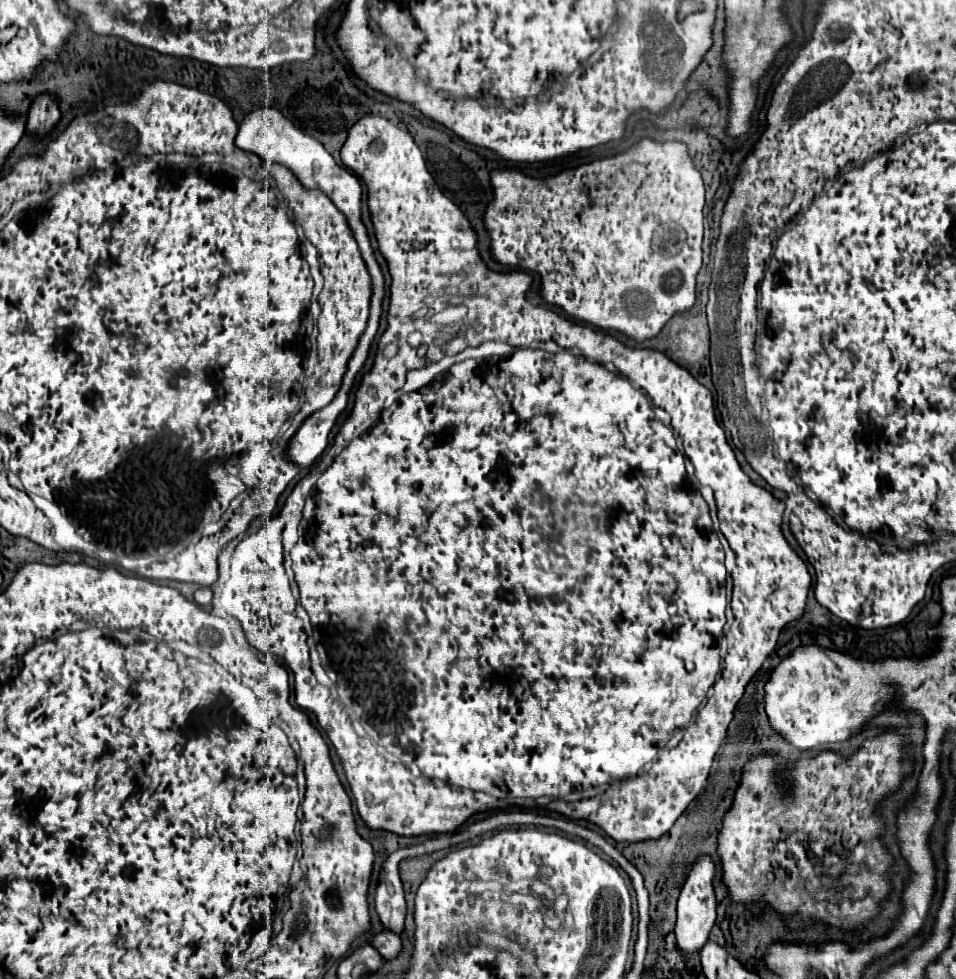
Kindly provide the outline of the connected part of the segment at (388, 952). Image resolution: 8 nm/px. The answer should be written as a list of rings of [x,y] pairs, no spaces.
[[[382,927],[382,931],[378,931],[370,943],[378,949],[384,959],[392,959],[400,951],[400,937],[388,927]]]

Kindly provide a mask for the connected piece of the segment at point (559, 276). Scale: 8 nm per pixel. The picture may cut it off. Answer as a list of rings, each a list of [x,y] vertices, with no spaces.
[[[642,137],[636,145],[630,149],[610,157],[596,159],[592,163],[580,165],[576,169],[564,169],[558,175],[550,175],[544,181],[524,175],[520,171],[512,169],[494,169],[490,173],[490,185],[494,189],[494,199],[484,209],[484,227],[490,237],[490,257],[500,263],[522,271],[532,271],[540,275],[540,295],[546,299],[548,305],[562,307],[570,317],[578,317],[584,323],[596,325],[600,329],[612,329],[618,331],[634,341],[644,341],[656,337],[664,325],[682,311],[688,311],[694,301],[694,285],[696,285],[696,273],[702,266],[703,252],[703,207],[704,207],[704,182],[700,177],[700,171],[694,167],[694,161],[688,153],[688,145],[682,141],[654,141],[650,137]]]

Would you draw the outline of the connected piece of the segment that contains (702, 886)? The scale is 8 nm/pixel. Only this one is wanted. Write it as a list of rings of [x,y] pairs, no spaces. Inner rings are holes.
[[[700,855],[694,865],[692,871],[686,879],[686,883],[682,885],[680,891],[680,899],[678,899],[678,921],[676,921],[676,943],[678,949],[686,951],[686,953],[694,953],[698,949],[702,949],[702,945],[708,941],[708,933],[716,921],[716,895],[714,895],[714,873],[716,873],[716,865],[714,859],[710,855]]]

